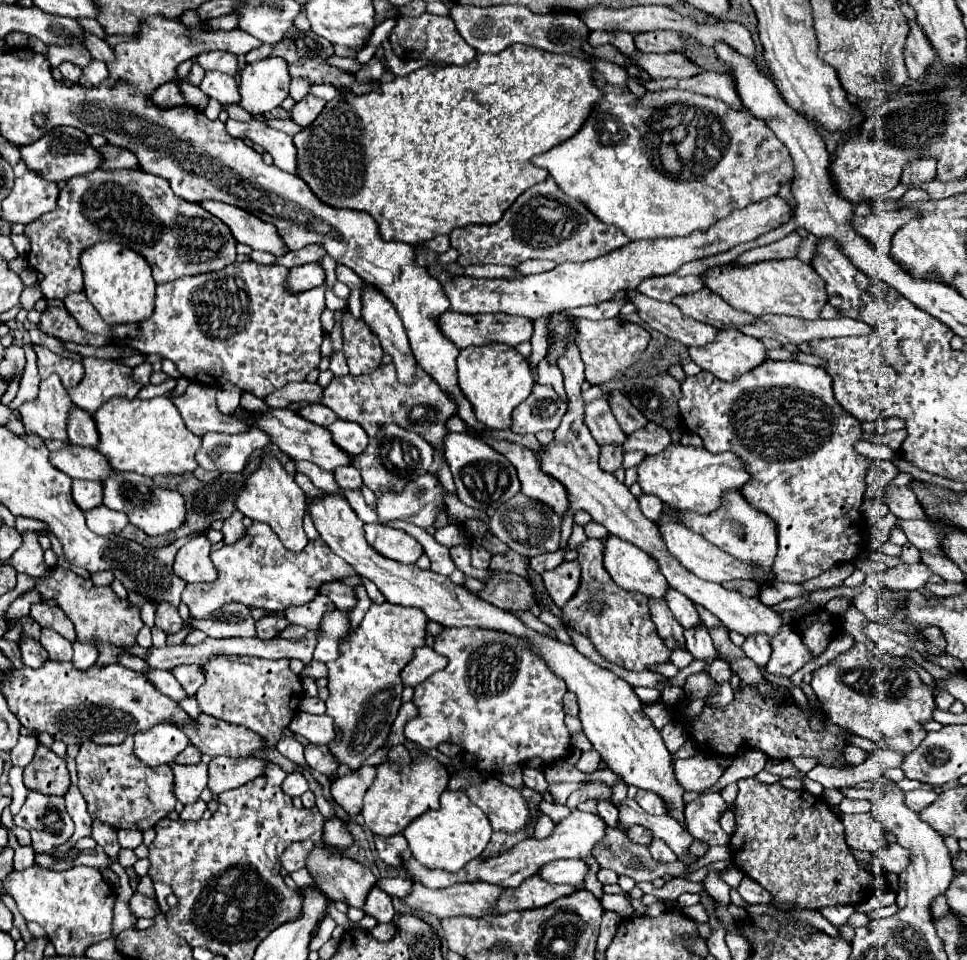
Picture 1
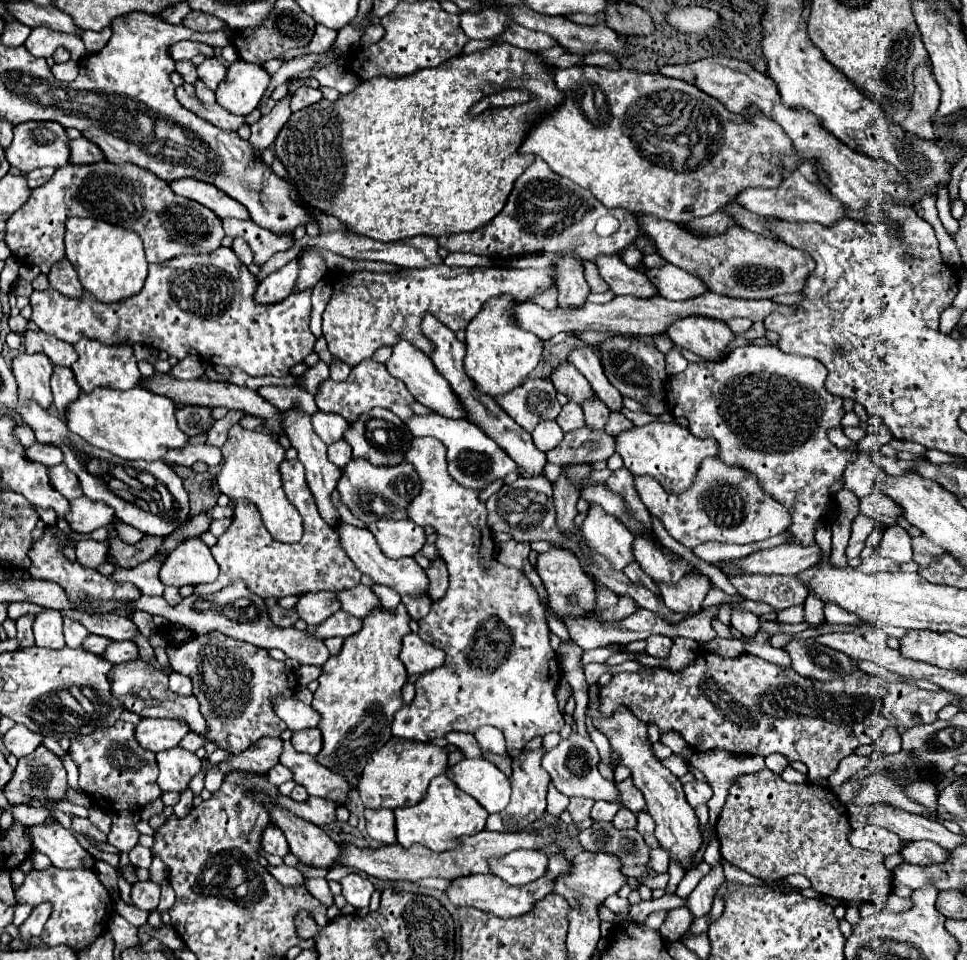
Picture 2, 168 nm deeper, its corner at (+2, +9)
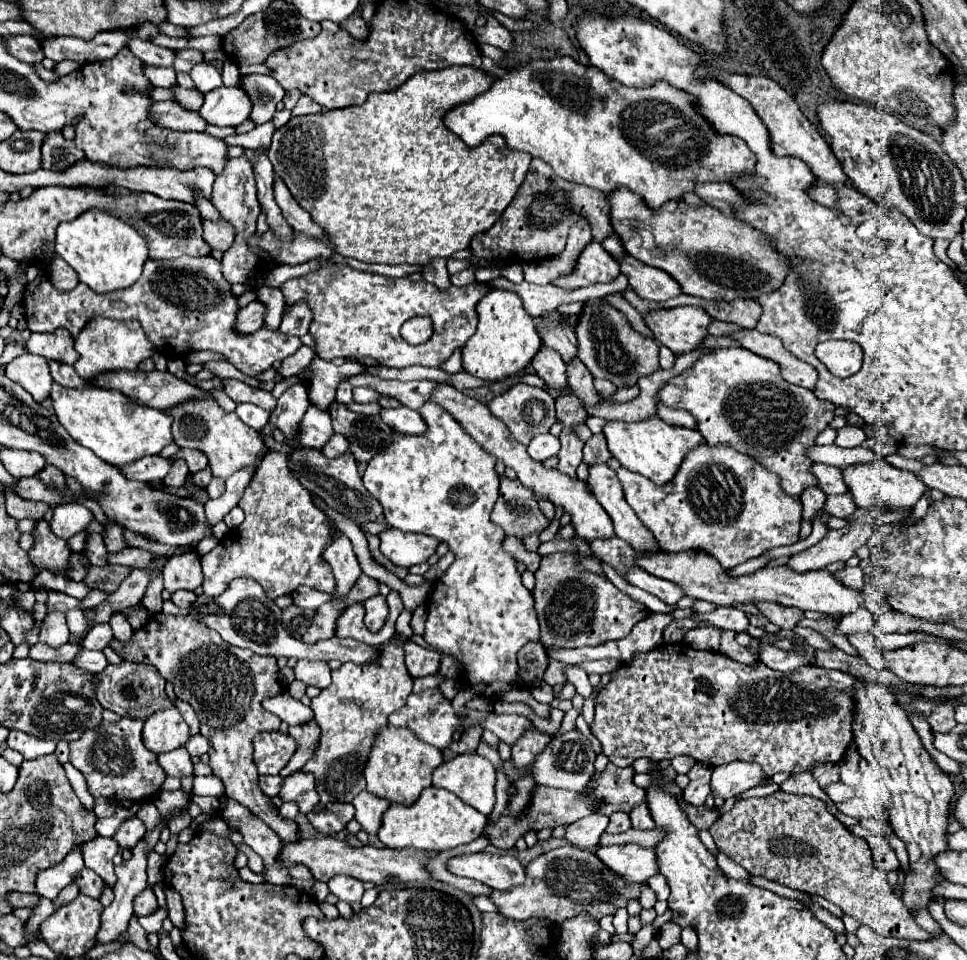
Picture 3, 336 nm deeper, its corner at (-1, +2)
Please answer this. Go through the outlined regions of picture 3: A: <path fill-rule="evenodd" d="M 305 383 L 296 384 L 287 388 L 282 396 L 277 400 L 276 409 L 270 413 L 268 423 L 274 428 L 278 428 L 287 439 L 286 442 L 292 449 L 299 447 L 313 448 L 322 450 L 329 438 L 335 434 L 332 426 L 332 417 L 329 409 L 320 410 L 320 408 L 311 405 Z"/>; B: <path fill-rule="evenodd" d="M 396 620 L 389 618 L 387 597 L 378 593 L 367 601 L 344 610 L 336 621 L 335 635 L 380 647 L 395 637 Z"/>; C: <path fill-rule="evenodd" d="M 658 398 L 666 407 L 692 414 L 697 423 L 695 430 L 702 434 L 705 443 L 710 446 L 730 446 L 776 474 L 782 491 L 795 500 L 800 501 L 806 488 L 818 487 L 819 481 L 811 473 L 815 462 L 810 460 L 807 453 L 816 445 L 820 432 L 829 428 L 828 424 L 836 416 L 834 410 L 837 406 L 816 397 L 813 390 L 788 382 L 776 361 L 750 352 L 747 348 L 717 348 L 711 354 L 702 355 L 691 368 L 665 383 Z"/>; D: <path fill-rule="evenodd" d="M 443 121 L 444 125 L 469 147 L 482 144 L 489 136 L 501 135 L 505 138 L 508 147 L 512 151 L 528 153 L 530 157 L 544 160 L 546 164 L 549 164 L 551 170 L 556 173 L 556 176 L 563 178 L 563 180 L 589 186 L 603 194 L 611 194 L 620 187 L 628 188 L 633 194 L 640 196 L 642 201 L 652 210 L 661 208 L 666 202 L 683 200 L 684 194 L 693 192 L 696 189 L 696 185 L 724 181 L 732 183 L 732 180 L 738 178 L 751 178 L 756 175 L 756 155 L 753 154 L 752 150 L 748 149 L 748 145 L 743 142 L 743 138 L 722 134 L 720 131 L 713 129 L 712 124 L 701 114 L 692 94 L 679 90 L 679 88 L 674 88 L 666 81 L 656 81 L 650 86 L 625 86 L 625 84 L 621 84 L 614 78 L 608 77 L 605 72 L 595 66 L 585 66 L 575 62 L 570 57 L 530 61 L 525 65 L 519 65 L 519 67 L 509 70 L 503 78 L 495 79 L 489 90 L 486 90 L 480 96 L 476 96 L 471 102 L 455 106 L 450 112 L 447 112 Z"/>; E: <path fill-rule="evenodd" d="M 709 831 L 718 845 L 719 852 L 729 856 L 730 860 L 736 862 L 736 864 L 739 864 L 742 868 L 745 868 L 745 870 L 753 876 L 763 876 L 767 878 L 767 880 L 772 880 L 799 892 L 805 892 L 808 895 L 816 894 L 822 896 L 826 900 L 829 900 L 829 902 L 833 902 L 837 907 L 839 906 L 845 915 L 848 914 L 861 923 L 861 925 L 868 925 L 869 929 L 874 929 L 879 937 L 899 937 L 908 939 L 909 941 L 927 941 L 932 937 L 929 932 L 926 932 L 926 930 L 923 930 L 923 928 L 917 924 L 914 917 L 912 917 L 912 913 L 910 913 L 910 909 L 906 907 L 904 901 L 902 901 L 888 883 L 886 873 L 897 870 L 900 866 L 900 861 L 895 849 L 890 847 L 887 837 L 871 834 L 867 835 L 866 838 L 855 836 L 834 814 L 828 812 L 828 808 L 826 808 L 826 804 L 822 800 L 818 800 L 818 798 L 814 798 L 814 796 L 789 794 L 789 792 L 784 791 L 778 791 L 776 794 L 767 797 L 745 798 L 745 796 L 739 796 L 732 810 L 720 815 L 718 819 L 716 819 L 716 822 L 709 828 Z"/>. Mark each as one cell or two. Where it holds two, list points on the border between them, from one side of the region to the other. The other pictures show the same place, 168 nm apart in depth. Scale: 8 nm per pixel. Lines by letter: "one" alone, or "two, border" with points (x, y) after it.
A: two, border (310, 404), (299, 421), (299, 430), (293, 438), (286, 441)
B: two, border (363, 603), (363, 622), (373, 632), (378, 631), (384, 625), (388, 616)
C: one
D: one
E: two, border (865, 838), (871, 853), (872, 862), (885, 873)

